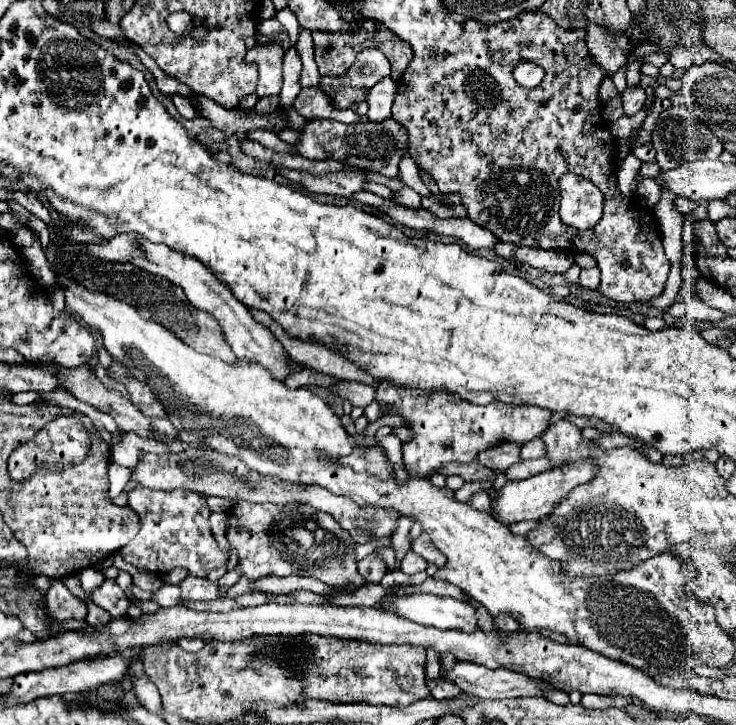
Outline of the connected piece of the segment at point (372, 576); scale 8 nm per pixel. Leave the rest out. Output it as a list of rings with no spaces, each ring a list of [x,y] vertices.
[[[371,553],[371,555],[367,555],[365,559],[359,561],[357,571],[367,583],[379,583],[385,575],[385,561],[379,555]]]

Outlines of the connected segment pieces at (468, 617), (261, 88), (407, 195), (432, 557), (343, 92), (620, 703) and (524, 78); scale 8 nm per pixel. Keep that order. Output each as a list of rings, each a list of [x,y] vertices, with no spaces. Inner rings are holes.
[[[421,593],[421,595],[397,597],[391,605],[377,605],[377,607],[437,629],[455,629],[465,633],[473,633],[479,629],[475,609],[469,603],[453,597],[437,597]]]
[[[281,43],[251,45],[243,57],[245,63],[255,63],[259,67],[259,81],[255,95],[277,95],[283,83],[283,57],[285,49]]]
[[[403,187],[399,191],[393,191],[391,201],[395,201],[397,205],[403,205],[407,209],[419,209],[421,207],[421,197],[411,187]]]
[[[421,533],[421,535],[413,541],[411,549],[413,549],[417,555],[421,555],[423,559],[427,559],[427,561],[431,561],[431,563],[435,563],[439,569],[443,569],[443,567],[447,565],[445,555],[433,547],[431,539],[429,539],[425,533]]]
[[[339,87],[339,89],[335,89],[333,95],[325,93],[325,97],[331,103],[331,107],[339,109],[339,111],[351,109],[351,105],[355,105],[359,101],[367,101],[367,95],[369,95],[367,87],[357,87],[357,89],[353,89],[353,87]]]
[[[585,693],[581,699],[581,705],[587,709],[611,709],[611,707],[627,707],[633,699],[625,699],[621,695],[597,695],[597,693]]]
[[[521,61],[513,70],[514,79],[526,88],[537,87],[541,83],[544,74],[540,66],[527,61]]]

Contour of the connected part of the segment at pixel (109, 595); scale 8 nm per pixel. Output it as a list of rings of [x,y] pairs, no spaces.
[[[105,579],[101,587],[93,589],[91,601],[95,605],[103,607],[105,611],[109,611],[111,617],[125,617],[127,607],[131,605],[129,597],[123,593],[123,589],[113,579]]]

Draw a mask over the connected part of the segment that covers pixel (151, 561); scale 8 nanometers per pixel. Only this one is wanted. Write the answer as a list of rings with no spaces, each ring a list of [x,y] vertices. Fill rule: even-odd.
[[[135,487],[127,493],[127,507],[137,511],[137,517],[141,519],[141,531],[131,545],[123,547],[125,559],[135,567],[161,575],[175,567],[185,567],[193,577],[207,577],[211,569],[223,567],[227,563],[227,553],[217,547],[211,533],[211,509],[205,501],[205,495],[185,489],[153,491]]]

